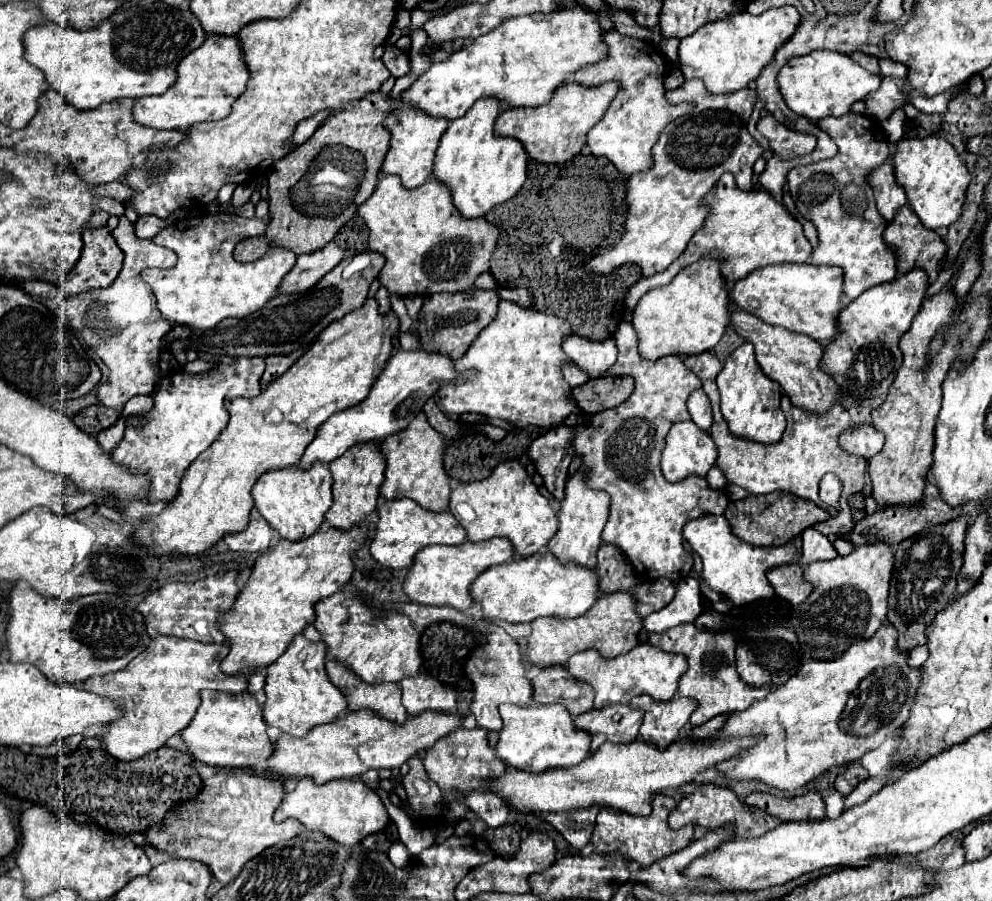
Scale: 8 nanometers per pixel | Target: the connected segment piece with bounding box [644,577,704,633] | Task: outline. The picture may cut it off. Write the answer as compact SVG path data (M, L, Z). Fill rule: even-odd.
M692 577L682 579L676 585L674 601L664 609L648 615L644 619L644 629L658 633L658 631L668 631L682 623L692 623L704 611L700 589L694 585L698 585L696 579Z

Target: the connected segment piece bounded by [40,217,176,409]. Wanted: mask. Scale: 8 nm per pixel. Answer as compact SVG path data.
M122 217L118 227L112 231L112 237L116 239L116 243L122 247L124 251L124 267L120 271L120 275L116 277L116 281L106 287L106 289L94 289L90 293L80 293L80 295L74 295L74 297L65 297L64 293L58 288L58 292L51 299L40 299L40 301L49 309L49 311L57 318L57 311L66 311L66 319L68 319L69 326L82 333L84 341L90 345L90 349L106 363L106 367L110 369L110 375L108 375L108 381L104 385L98 387L98 397L100 401L106 405L106 407L114 407L114 409L122 409L124 403L128 399L132 399L134 395L152 395L154 391L154 379L156 379L156 363L158 363L158 357L160 357L160 343L162 343L162 337L168 333L168 329L172 327L170 321L166 321L160 313L158 313L158 307L154 305L154 295L152 295L152 289L140 279L140 271L146 269L146 267L174 267L176 265L176 253L166 249L166 247L160 247L152 241L144 241L144 239L138 239L134 235L134 225Z

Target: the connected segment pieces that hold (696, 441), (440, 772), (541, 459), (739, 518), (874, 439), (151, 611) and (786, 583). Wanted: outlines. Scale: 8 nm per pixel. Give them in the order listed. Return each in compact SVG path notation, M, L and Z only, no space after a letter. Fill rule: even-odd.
M682 421L674 423L668 437L666 437L666 447L662 451L662 473L668 481L684 481L690 475L696 477L706 477L710 467L716 461L716 445L710 439L708 431L700 429L694 421Z
M458 727L456 731L450 731L446 737L438 739L434 747L426 749L424 757L424 769L428 777L440 787L442 797L446 801L456 801L454 791L458 793L470 793L470 791L488 791L488 781L502 777L506 771L504 761L496 757L496 753L488 747L486 731L476 727L476 729L464 729Z
M558 425L548 433L532 441L528 449L528 459L534 463L536 471L544 477L546 489L556 497L564 499L564 485L568 477L568 467L572 463L572 445L570 445L572 427Z
M774 491L768 495L748 495L740 501L730 501L726 507L724 517L728 519L732 533L752 545L760 545L760 547L778 547L778 545L786 545L788 541L792 541L796 535L800 535L804 529L812 527L816 521L824 521L828 519L828 511L816 507L814 503L794 497L792 493L782 493L782 491Z
M860 425L850 431L844 431L838 437L838 445L840 445L840 449L844 449L850 455L870 459L870 457L874 457L874 453L878 453L882 449L884 435L880 431L876 431L872 425Z
M208 579L194 583L166 583L160 589L152 591L136 609L144 615L146 633L150 639L158 635L174 635L180 639L196 639L202 643L226 641L222 631L218 631L216 623L220 613L210 613L210 609L220 611L220 595L208 595Z
M798 563L778 565L770 569L766 577L774 593L792 605L800 605L810 595L810 583L802 581L802 567Z

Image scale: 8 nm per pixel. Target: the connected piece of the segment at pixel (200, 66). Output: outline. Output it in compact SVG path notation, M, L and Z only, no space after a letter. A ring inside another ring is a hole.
M208 35L198 49L188 53L178 63L178 77L164 95L140 97L134 101L132 119L146 127L176 129L176 131L184 131L190 125L202 121L218 121L230 113L232 101L242 95L246 83L248 83L248 69L242 61L236 37Z

